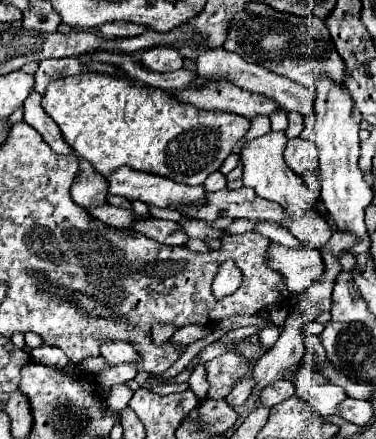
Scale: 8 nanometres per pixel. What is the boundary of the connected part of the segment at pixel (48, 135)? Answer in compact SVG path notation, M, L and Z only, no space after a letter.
M31 93L31 99L29 101L25 101L25 113L23 113L23 119L33 127L33 129L37 129L41 135L43 135L43 139L53 147L53 151L57 151L57 153L61 153L61 155L69 155L69 153L73 153L71 149L69 149L69 145L65 145L65 141L63 141L63 137L61 137L61 131L57 129L57 123L45 113L45 109L41 107L41 95L39 93Z

